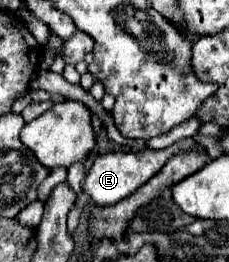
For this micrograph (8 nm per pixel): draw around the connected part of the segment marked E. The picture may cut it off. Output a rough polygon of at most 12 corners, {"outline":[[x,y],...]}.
{"outline":[[180,149],[116,151],[94,159],[82,189],[116,205],[154,177]]}

